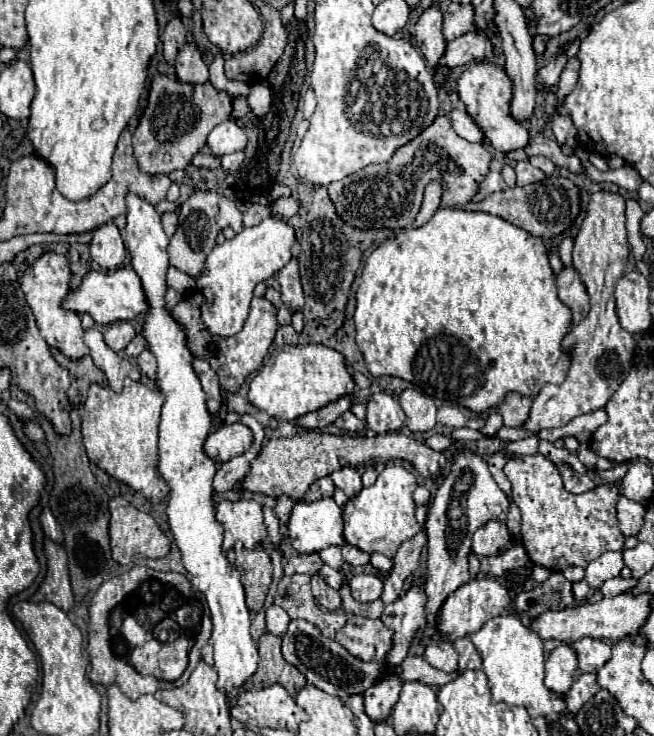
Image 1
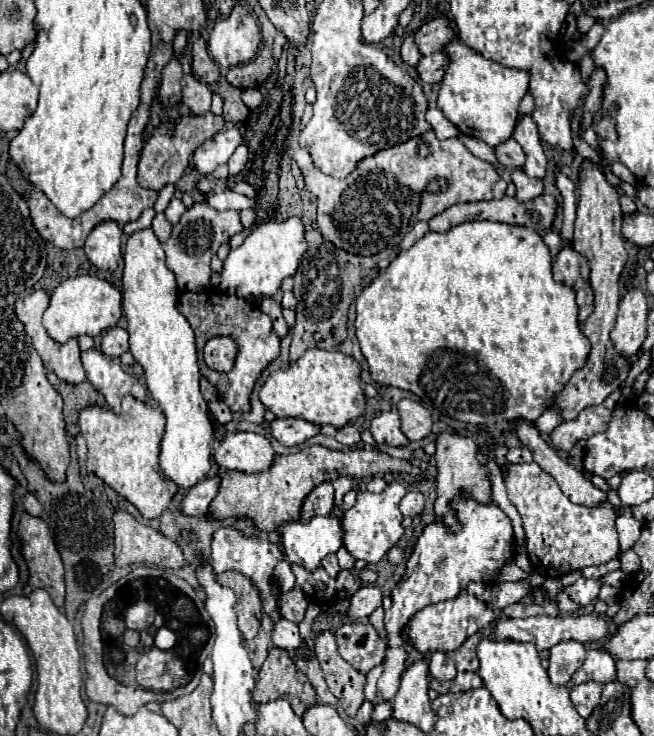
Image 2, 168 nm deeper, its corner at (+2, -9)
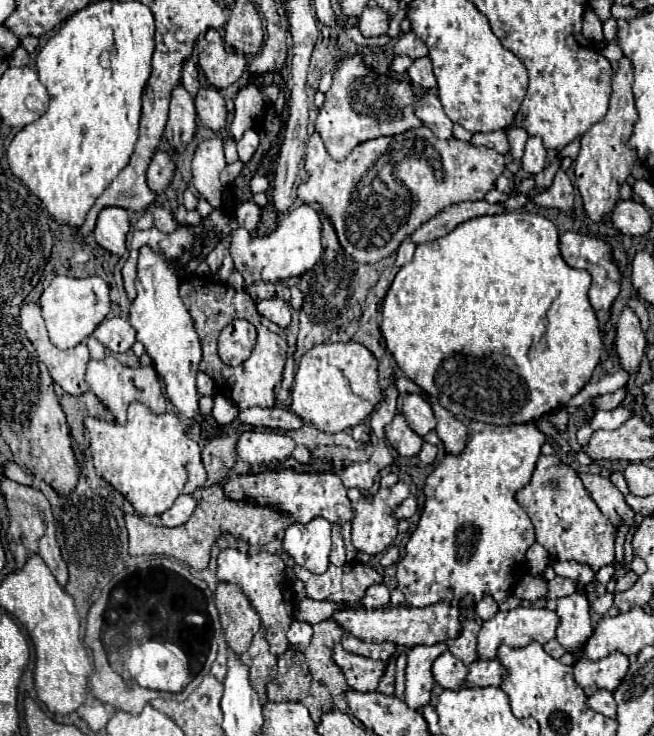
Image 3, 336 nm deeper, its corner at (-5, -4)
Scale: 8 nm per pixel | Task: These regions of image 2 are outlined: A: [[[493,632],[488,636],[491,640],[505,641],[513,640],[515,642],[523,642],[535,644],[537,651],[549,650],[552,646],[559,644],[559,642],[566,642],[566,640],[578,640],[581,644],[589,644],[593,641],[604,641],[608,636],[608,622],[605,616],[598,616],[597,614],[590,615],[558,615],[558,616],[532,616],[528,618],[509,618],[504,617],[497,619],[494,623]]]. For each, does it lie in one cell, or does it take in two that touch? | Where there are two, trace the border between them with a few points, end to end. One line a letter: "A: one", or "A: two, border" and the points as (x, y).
A: one

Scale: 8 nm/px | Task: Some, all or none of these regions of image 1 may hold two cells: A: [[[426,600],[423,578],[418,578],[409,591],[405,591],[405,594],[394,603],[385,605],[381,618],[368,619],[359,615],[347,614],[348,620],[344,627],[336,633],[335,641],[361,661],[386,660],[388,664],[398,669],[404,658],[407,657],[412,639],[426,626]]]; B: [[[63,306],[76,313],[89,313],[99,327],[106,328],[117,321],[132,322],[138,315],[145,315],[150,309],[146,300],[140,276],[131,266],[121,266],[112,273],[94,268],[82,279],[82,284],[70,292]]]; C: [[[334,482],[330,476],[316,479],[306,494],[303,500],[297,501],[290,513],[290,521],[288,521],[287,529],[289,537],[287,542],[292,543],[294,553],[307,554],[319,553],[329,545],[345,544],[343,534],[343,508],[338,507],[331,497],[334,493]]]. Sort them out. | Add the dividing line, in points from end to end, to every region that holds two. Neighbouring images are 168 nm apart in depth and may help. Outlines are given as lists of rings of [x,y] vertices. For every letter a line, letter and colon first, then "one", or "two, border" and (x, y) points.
A: two, border (381, 618), (393, 632), (392, 646), (385, 655), (385, 659)
B: one
C: two, border (330, 497), (325, 496), (310, 501), (303, 500)

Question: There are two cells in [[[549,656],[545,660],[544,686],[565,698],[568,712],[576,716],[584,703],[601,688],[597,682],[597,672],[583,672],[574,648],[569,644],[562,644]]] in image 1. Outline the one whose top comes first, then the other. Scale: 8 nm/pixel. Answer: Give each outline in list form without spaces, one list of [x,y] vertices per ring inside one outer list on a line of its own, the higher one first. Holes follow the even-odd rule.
[[[562,644],[549,653],[549,656],[545,660],[544,686],[556,695],[566,698],[566,693],[583,672],[577,655],[569,644]]]
[[[582,672],[582,675],[579,675],[578,680],[570,687],[570,691],[566,693],[566,708],[570,715],[576,716],[584,703],[592,699],[600,688],[597,682],[597,672]]]

